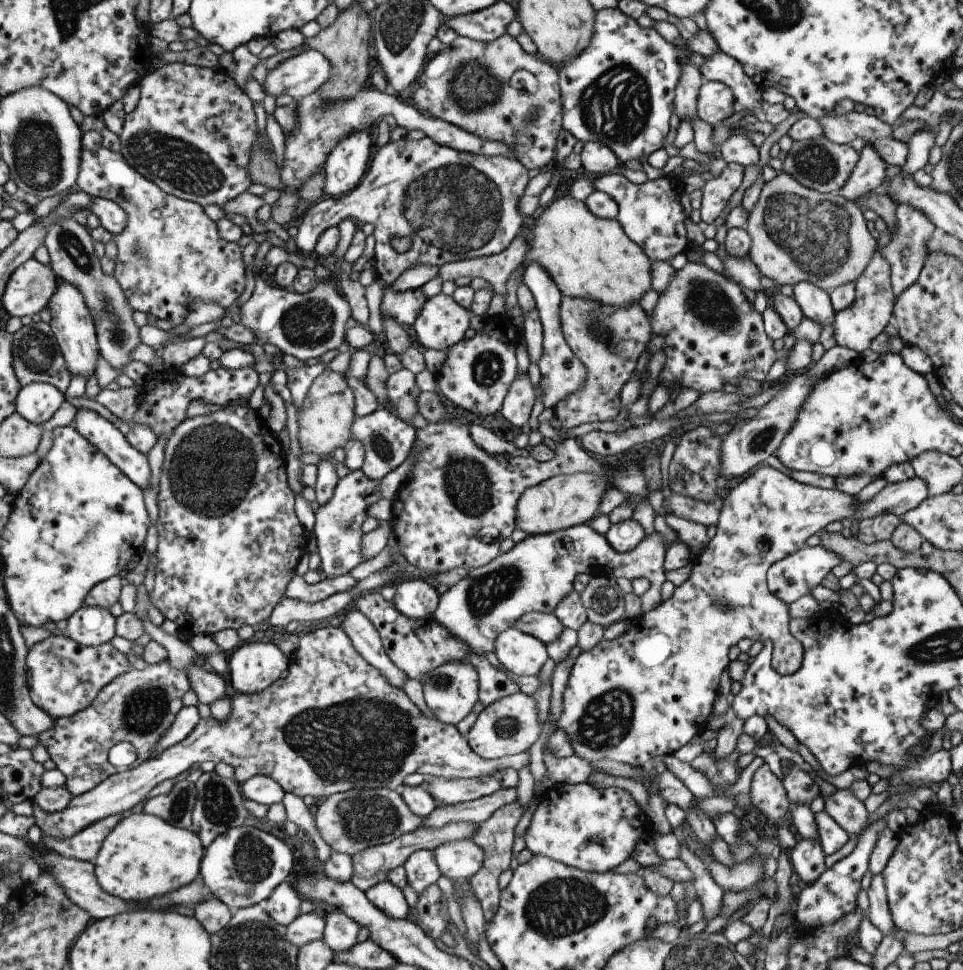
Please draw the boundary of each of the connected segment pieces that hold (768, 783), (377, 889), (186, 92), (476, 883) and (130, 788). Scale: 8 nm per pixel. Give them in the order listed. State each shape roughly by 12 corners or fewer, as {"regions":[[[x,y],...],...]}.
{"regions":[[[764,762],[751,781],[753,806],[774,825],[791,810]],[[389,881],[372,886],[367,900],[392,919],[407,919],[403,890]],[[156,66],[119,152],[222,207],[252,184],[253,101],[220,68]],[[517,800],[478,823],[470,839],[483,851],[469,882],[487,922],[497,912],[499,876],[510,867]],[[299,633],[284,679],[226,721],[48,814],[72,837],[205,761],[317,802],[414,773],[518,773],[479,757],[358,655]]]}

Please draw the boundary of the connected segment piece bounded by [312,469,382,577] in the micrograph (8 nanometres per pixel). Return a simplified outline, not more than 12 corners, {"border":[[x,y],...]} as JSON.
{"border":[[361,470],[338,480],[315,512],[320,568],[349,575],[362,562],[361,525],[381,500]]}

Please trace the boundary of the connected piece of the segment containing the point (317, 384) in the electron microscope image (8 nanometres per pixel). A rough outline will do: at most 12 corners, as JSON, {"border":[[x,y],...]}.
{"border":[[326,369],[298,409],[298,443],[321,459],[352,439],[355,395]]}

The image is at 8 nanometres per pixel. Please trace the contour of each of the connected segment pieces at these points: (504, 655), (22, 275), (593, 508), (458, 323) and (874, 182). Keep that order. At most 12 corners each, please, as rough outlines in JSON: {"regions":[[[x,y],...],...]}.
{"regions":[[[515,627],[499,635],[497,666],[540,674],[546,645]],[[50,264],[14,270],[1,302],[10,317],[36,318],[56,291]],[[559,475],[528,488],[515,528],[542,535],[588,524],[601,475]],[[443,293],[414,322],[418,342],[438,351],[461,342],[470,310]],[[868,142],[836,194],[860,204],[884,181],[885,163]]]}

